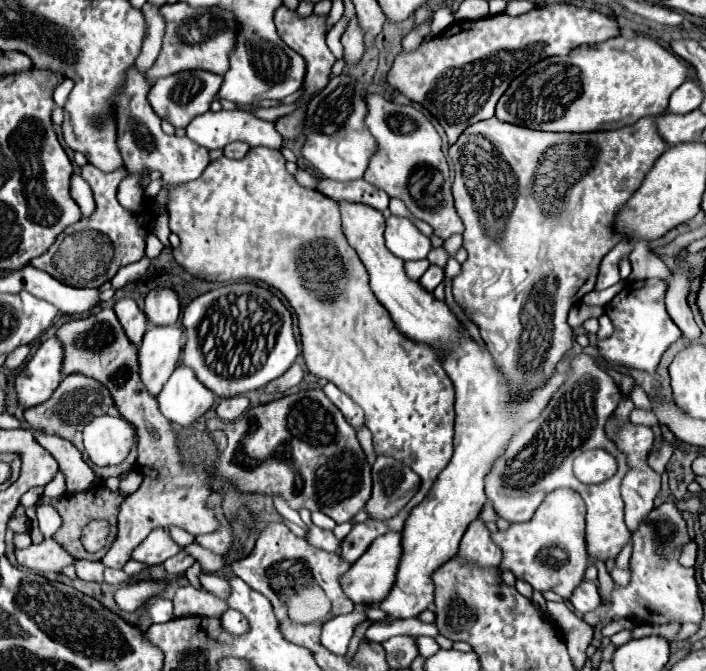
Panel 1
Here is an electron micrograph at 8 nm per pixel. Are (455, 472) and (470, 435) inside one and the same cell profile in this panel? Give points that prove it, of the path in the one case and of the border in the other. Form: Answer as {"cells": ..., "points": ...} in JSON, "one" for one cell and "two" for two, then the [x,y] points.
{"cells":"one","points":[[464,454]]}

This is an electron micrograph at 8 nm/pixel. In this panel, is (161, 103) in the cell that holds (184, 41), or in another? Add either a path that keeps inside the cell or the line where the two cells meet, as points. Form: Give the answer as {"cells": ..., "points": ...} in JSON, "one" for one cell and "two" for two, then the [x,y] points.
{"cells":"two","points":[[155,81],[157,78],[173,75],[174,73],[179,73],[180,71],[187,70],[211,71],[212,73],[217,73],[218,75],[223,76]]}

